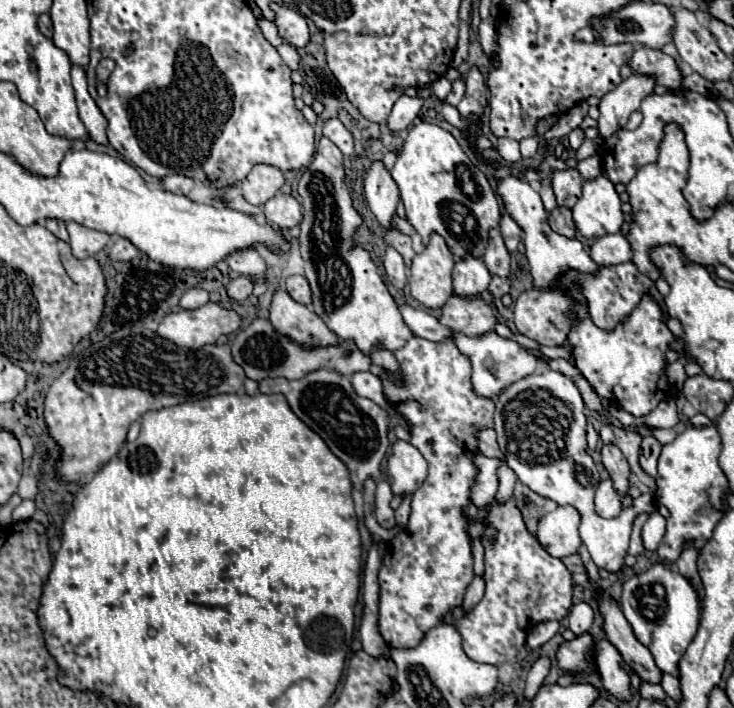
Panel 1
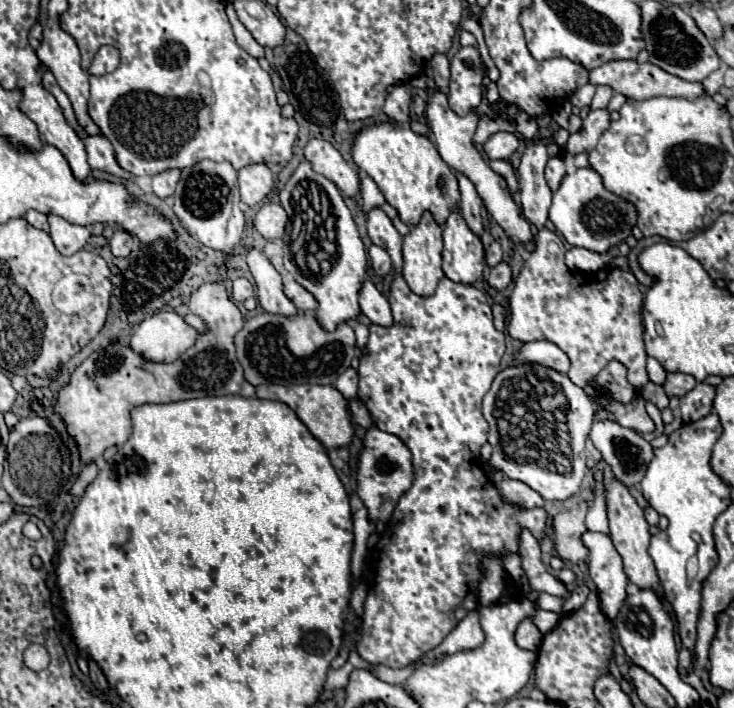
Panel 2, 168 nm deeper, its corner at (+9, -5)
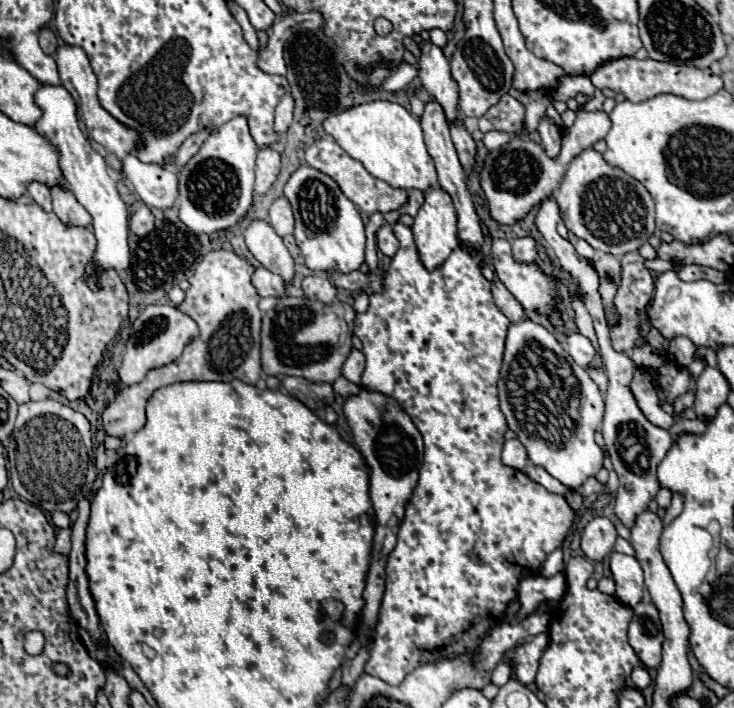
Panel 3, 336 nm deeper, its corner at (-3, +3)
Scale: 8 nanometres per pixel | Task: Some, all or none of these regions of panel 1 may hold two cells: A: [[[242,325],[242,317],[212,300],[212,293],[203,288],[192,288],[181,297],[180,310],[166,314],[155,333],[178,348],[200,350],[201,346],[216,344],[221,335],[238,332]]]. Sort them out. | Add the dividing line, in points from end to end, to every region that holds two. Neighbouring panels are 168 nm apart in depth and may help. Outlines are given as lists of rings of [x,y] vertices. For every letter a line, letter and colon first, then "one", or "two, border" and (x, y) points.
A: two, border (211, 299), (197, 308), (180, 308)

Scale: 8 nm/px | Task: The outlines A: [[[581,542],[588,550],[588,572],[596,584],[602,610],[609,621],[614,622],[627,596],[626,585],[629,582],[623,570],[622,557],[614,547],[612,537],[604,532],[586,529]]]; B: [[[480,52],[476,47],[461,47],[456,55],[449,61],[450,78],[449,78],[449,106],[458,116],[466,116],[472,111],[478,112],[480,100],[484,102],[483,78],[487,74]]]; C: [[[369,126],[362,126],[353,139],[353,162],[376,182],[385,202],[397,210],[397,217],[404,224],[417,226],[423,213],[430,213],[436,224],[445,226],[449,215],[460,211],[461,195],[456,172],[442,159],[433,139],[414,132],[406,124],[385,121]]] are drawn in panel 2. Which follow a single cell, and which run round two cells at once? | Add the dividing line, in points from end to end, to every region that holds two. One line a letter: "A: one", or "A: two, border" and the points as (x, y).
A: one
B: one
C: one

